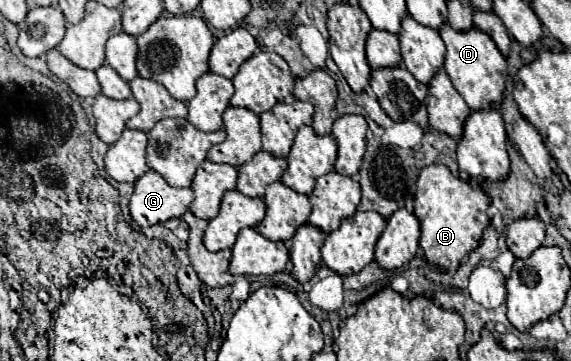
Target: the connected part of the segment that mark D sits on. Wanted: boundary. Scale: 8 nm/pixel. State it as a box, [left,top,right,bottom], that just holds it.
[440,23,508,111]

